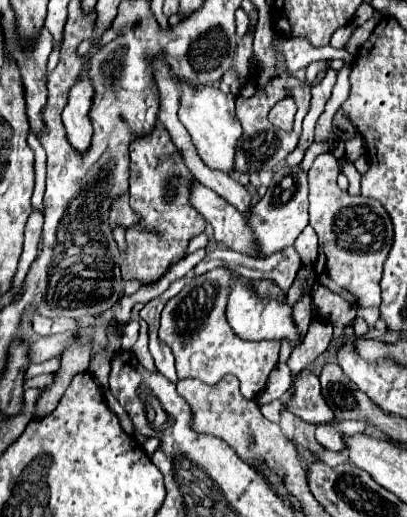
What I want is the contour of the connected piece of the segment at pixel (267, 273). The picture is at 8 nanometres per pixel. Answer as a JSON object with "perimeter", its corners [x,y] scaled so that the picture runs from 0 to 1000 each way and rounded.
{"perimeter":[[[523,455],[514,460],[516,476],[528,482],[523,489],[504,495],[477,520],[479,534],[501,530],[531,516],[558,516],[575,528],[609,542],[658,540],[681,547],[700,565],[720,551],[725,532],[740,516],[740,497],[730,482],[700,478],[695,485],[681,485],[676,493],[651,499],[622,499],[560,482],[548,470],[531,468]]]}

